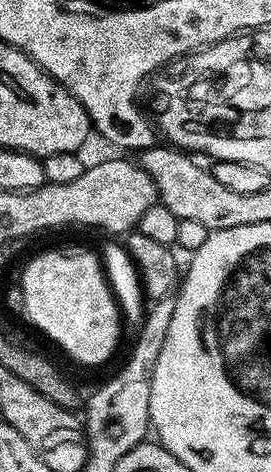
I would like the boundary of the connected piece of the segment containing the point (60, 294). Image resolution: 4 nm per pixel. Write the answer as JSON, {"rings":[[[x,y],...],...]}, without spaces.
{"rings":[[[42,252],[26,264],[20,283],[24,292],[25,319],[30,319],[44,335],[55,340],[68,355],[82,364],[102,364],[118,344],[120,309],[104,271],[103,261],[90,252]]]}

